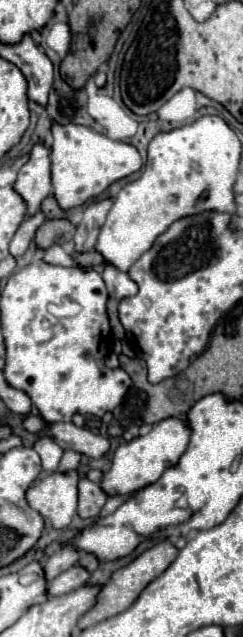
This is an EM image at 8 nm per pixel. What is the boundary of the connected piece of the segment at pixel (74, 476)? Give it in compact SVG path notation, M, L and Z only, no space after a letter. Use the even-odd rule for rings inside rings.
M51 473L35 481L27 489L27 503L43 519L51 519L53 529L63 529L71 523L77 511L77 483L79 473Z

